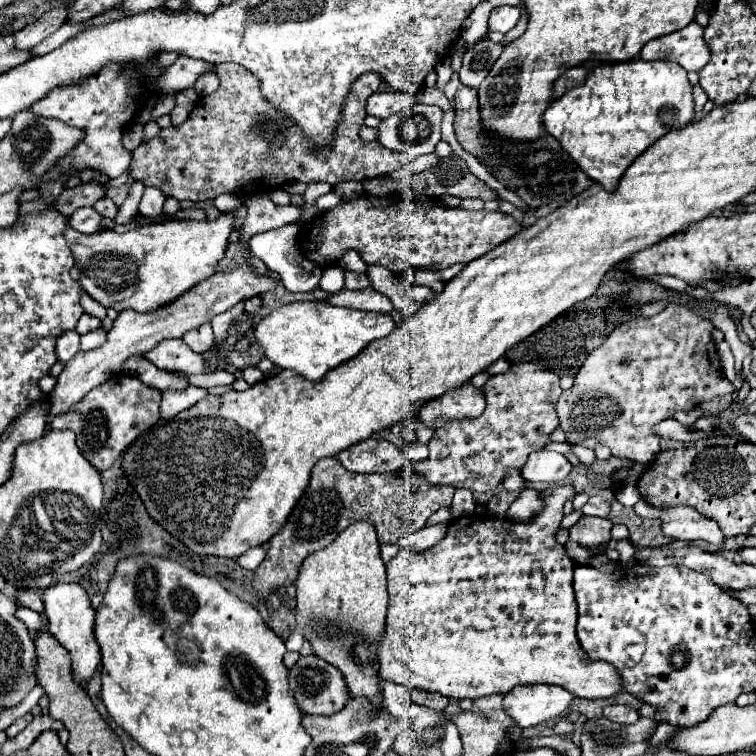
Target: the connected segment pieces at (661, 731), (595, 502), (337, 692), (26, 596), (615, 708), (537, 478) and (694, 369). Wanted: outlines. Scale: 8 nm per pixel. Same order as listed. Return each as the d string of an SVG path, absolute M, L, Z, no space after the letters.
M660 723L660 725L656 727L656 733L654 733L652 743L656 745L656 743L664 743L664 741L668 741L668 739L670 739L670 737L676 733L676 729L678 729L678 727L672 727L672 725Z
M590 497L590 501L582 507L582 511L586 515L600 515L600 517L608 517L610 515L610 503L604 497Z
M316 655L300 657L298 663L290 669L288 681L290 681L290 689L294 693L298 707L306 715L332 715L332 713L340 711L350 699L350 693L348 693L342 673L334 665L330 665L328 661L324 661Z
M16 591L16 597L18 597L18 601L24 605L24 607L28 607L28 609L32 609L32 611L36 611L36 613L44 613L44 603L42 603L42 597L40 597L40 593L38 591Z
M608 705L604 707L604 717L618 725L630 725L630 723L636 723L640 715L636 709L630 709L626 705Z
M542 449L528 457L528 463L520 469L520 477L534 483L558 483L566 479L570 471L572 465L562 453Z
M668 305L664 311L660 311L660 313L654 315L654 317L644 317L644 319L626 321L626 323L622 323L620 327L616 327L614 333L610 333L610 339L608 339L602 347L594 349L594 351L588 355L588 359L584 361L584 365L580 367L580 371L578 371L578 375L576 375L574 387L572 387L570 391L564 391L564 393L560 395L560 399L558 399L558 403L556 403L560 427L562 427L562 431L566 433L566 441L568 441L568 443L574 443L574 445L590 447L590 449L594 449L596 445L606 445L606 447L610 447L610 451L612 451L614 457L630 459L630 461L634 461L634 463L648 463L648 461L652 461L652 459L656 457L658 449L660 449L660 437L652 433L652 427L654 427L656 423L660 423L660 421L666 419L666 417L672 417L672 413L676 413L676 411L690 411L690 409L698 407L702 401L708 401L708 399L720 397L720 395L724 395L724 393L733 393L736 391L736 388L728 379L720 379L722 367L720 367L720 359L718 359L718 353L716 353L716 345L714 345L710 333L712 333L710 321L706 321L706 319L702 319L700 315L688 311L684 305Z

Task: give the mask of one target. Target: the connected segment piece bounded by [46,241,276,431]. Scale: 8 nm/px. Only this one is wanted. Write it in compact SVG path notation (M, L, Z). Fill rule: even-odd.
M236 241L228 245L228 251L224 259L218 263L218 269L212 277L192 287L188 293L172 301L170 305L154 311L154 313L136 313L136 311L122 311L118 319L114 321L114 327L108 331L108 341L94 349L94 351L78 351L76 357L72 357L72 363L66 363L64 371L58 377L56 387L50 393L50 407L46 417L46 431L52 429L52 419L56 415L68 413L72 405L76 405L88 391L98 387L100 383L106 383L112 375L120 373L122 363L132 355L144 355L152 347L156 347L164 339L176 339L182 337L186 331L198 329L200 325L208 323L214 315L220 315L228 309L232 309L238 301L260 295L264 291L272 291L276 287L276 281L268 279L266 275L254 275L246 257L242 243Z

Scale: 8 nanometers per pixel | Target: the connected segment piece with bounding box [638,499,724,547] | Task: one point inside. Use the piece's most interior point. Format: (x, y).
(684, 523)

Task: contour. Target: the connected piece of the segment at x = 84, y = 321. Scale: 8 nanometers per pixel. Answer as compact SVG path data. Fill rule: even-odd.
M82 315L82 317L80 317L80 321L78 321L78 325L76 325L76 331L78 331L80 335L84 335L84 333L94 331L94 329L98 329L98 327L100 327L100 319L98 319L98 317Z

